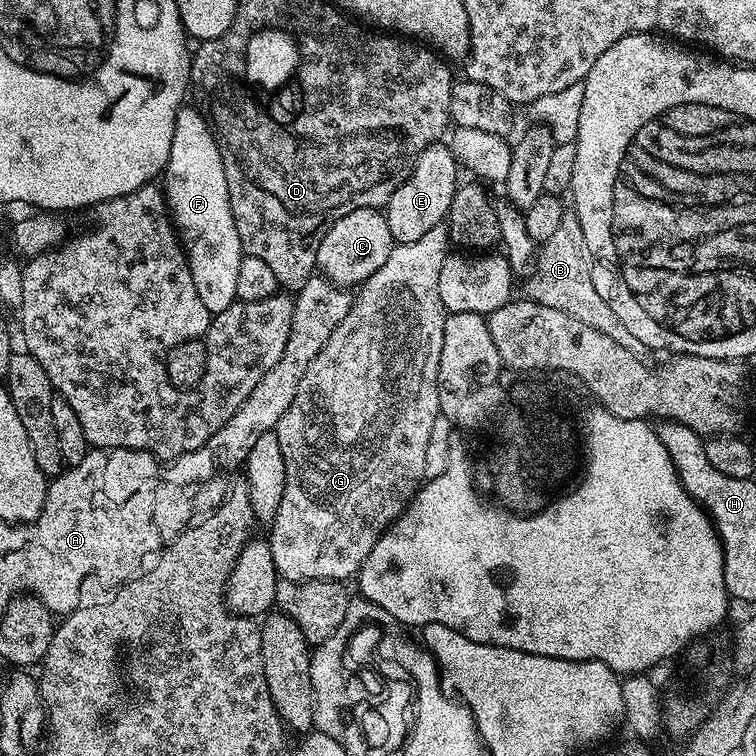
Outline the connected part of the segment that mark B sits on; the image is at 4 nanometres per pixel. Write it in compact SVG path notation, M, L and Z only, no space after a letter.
M565 211L562 222L558 225L558 230L550 239L539 245L534 256L534 267L532 277L524 284L523 295L527 299L538 302L542 306L550 306L554 310L562 310L562 314L570 314L578 318L578 322L586 322L586 326L594 326L606 338L614 338L618 346L630 350L630 354L640 356L645 351L644 344L618 322L614 310L598 295L598 290L594 290L592 281L591 259L584 251L584 239L582 238L582 222L578 222L575 211Z

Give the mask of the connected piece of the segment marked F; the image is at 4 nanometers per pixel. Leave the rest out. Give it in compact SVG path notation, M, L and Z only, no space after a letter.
M182 106L174 122L174 142L170 146L168 165L162 173L162 191L168 201L170 219L175 230L182 237L182 245L187 253L190 274L193 275L195 289L202 298L203 305L212 314L226 310L226 306L236 303L238 290L238 266L244 251L234 224L234 214L230 208L230 190L226 186L226 166L222 166L222 154L218 150L216 135L208 124L208 119L195 106Z

